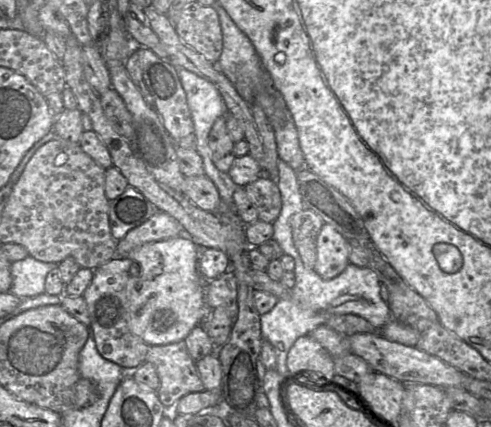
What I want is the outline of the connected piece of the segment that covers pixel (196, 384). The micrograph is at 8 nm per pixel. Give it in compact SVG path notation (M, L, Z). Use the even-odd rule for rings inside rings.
M184 341L150 346L145 361L156 368L160 380L157 395L168 411L183 396L205 390L196 362L191 358Z

